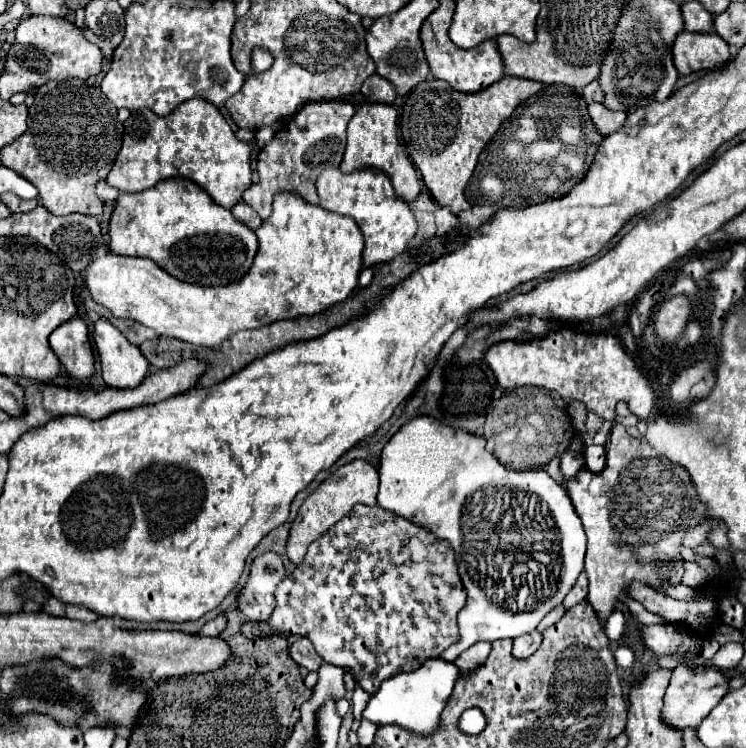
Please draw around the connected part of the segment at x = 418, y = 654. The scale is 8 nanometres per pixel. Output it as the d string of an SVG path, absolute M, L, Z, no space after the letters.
M356 506L352 510L352 514L348 514L348 518L342 518L336 526L332 526L332 530L328 530L326 534L322 534L318 540L314 540L310 546L308 546L308 552L306 552L306 558L300 566L296 566L296 570L278 586L276 590L276 608L272 612L272 616L268 618L268 628L270 632L262 632L260 626L256 622L244 622L240 626L240 634L244 634L246 638L250 640L256 640L260 636L268 636L268 634L288 634L288 636L304 636L308 638L316 652L324 658L324 662L328 664L334 664L334 666L348 666L354 670L354 674L358 676L358 682L362 684L362 688L370 694L374 694L380 684L386 680L386 678L392 678L400 672L412 672L412 670L418 670L424 660L428 658L438 658L450 644L456 642L456 614L458 610L464 606L466 602L466 594L464 594L464 586L460 582L460 576L458 576L458 566L456 566L456 560L454 560L454 550L452 546L446 542L446 540L440 540L436 538L432 532L412 524L410 520L406 518L400 518L380 506Z

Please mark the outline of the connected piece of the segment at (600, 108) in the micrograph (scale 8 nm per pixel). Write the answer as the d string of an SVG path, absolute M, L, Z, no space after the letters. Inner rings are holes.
M598 102L588 104L588 112L590 112L592 122L596 124L598 132L604 132L606 136L620 130L628 118L628 112L614 112L614 110L606 108L604 104L598 104Z

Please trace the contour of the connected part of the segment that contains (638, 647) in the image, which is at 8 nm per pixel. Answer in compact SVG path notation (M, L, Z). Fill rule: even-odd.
M628 612L628 622L626 622L626 628L624 628L624 634L620 640L616 642L610 642L610 650L616 652L620 646L628 646L632 652L634 652L634 658L640 658L644 656L646 652L650 652L650 648L644 644L642 640L642 630L644 630L644 624L638 622L630 612Z

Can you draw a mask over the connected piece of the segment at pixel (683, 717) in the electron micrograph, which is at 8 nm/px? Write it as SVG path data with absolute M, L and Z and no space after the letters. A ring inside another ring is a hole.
M678 666L672 674L670 686L666 690L666 698L664 698L664 720L668 720L672 726L678 726L680 730L684 728L696 728L700 724L700 718L708 716L710 710L730 692L728 686L728 678L726 674L722 674L720 670L708 666L708 670L698 670L698 672L690 672L684 670L684 666Z

